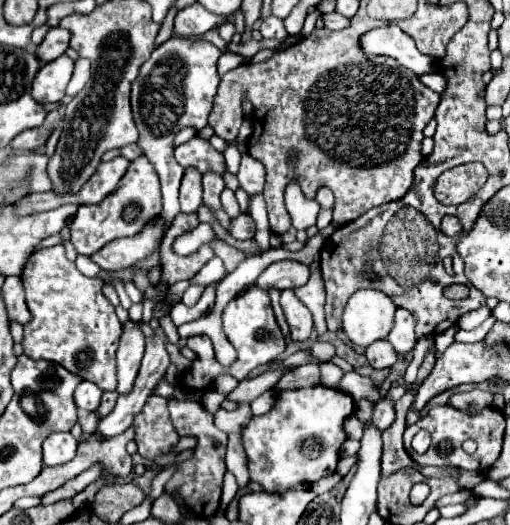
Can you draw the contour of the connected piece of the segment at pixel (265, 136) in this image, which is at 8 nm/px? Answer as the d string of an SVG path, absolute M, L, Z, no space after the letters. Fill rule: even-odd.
M351 19L351 27L343 29L343 31L329 31L329 29L313 29L313 33L305 39L301 39L299 43L287 47L287 49L281 49L277 51L269 61L263 61L263 63L243 63L239 65L237 69L233 71L227 71L221 79L221 85L219 85L219 91L217 91L217 97L215 97L215 105L213 105L213 111L209 115L209 125L213 125L215 129L215 135L223 137L223 139L235 139L237 131L239 131L239 125L243 121L243 109L241 109L241 103L243 99L249 99L251 105L253 105L253 117L257 121L253 121L253 135L251 135L251 143L249 143L249 155L255 155L255 159L263 161L265 165L265 171L267 171L267 181L265 181L265 203L267 203L267 211L269 211L269 223L271 223L271 231L277 233L277 235L283 235L289 227L291 227L291 217L285 209L285 187L289 185L289 181L293 179L301 179L303 181L297 181L303 195L307 199L315 199L317 191L321 187L329 187L335 195L335 215L333 215L333 223L347 223L351 219L357 219L361 217L365 211L381 205L381 203L389 203L389 201L397 201L397 199L403 199L405 193L411 189L413 185L413 173L415 173L415 167L417 167L425 157L421 154L421 142L424 139L423 129L433 119L435 115L435 109L437 109L437 103L439 103L439 95L433 93L431 89L427 89L417 75L413 75L409 69L401 67L395 59L391 57L367 57L365 53L355 53L353 55L353 19ZM291 151L297 151L301 157L303 157L303 169L299 167L293 167L289 163L289 153Z

